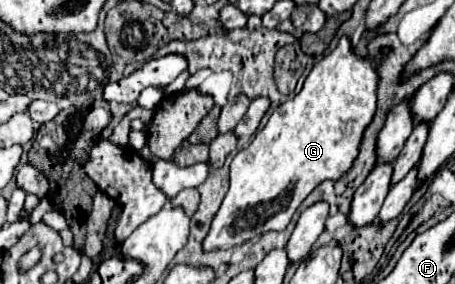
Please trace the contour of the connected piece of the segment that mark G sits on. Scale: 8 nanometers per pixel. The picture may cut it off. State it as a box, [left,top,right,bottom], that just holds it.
[203,37,379,251]

